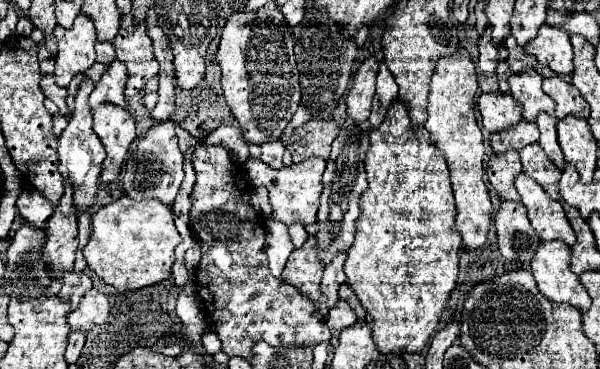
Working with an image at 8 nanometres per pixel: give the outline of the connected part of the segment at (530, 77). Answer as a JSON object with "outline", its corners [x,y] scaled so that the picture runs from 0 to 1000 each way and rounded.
{"outline":[[[875,187],[868,203],[848,209],[855,268],[872,290],[872,322],[888,333],[902,301],[922,312],[925,279],[902,241],[905,209],[892,187]]]}

